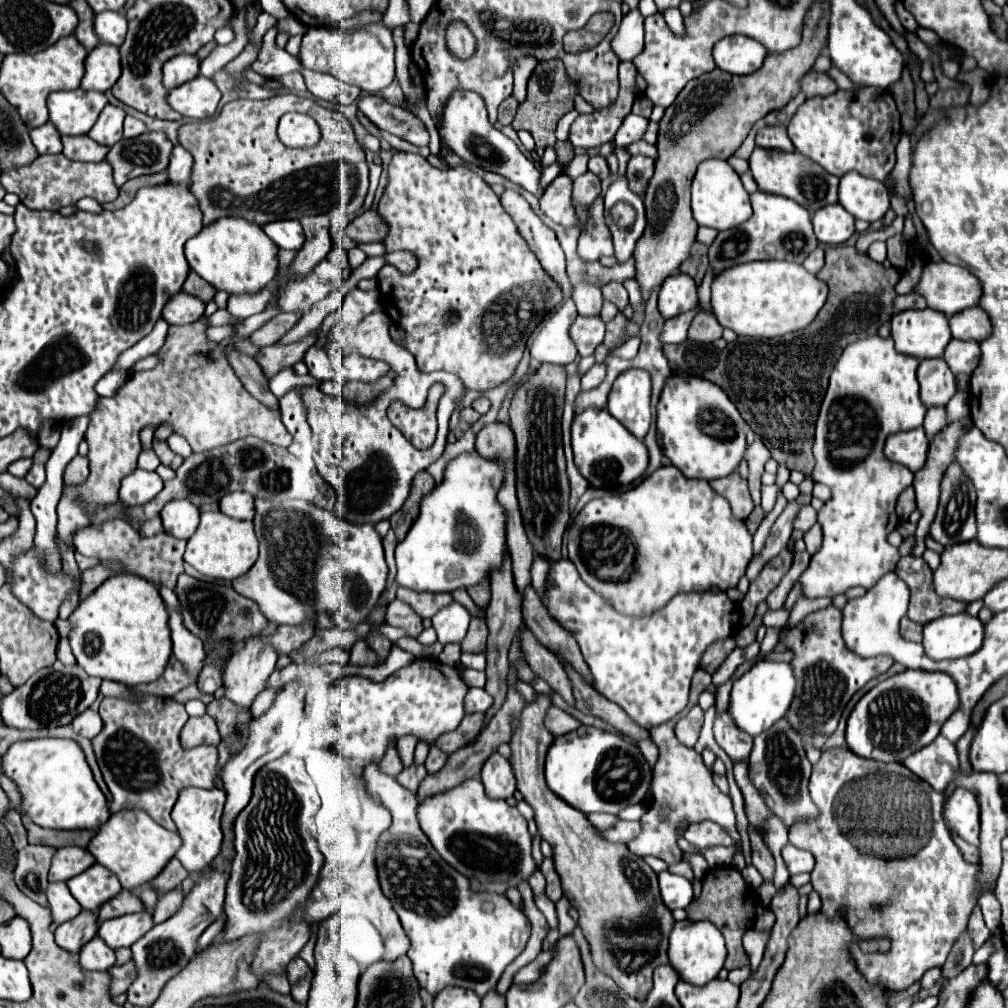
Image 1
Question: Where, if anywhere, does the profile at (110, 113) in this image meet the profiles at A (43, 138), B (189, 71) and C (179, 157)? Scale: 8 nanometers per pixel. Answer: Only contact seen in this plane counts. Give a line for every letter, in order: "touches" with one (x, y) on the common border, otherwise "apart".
A: apart
B: apart
C: apart

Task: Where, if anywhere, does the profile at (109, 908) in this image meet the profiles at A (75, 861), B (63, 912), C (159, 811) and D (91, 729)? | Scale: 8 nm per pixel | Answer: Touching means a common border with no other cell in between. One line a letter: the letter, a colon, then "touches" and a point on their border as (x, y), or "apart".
A: apart
B: apart
C: apart
D: apart

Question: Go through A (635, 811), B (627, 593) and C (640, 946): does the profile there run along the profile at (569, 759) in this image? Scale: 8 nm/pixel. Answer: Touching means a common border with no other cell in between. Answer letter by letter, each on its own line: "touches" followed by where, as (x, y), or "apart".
A: touches (629, 804)
B: apart
C: touches (551, 789)

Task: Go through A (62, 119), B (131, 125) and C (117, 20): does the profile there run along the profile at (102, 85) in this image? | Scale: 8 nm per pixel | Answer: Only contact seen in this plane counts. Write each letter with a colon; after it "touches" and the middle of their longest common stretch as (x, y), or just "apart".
A: touches (92, 90)
B: apart
C: touches (109, 44)

